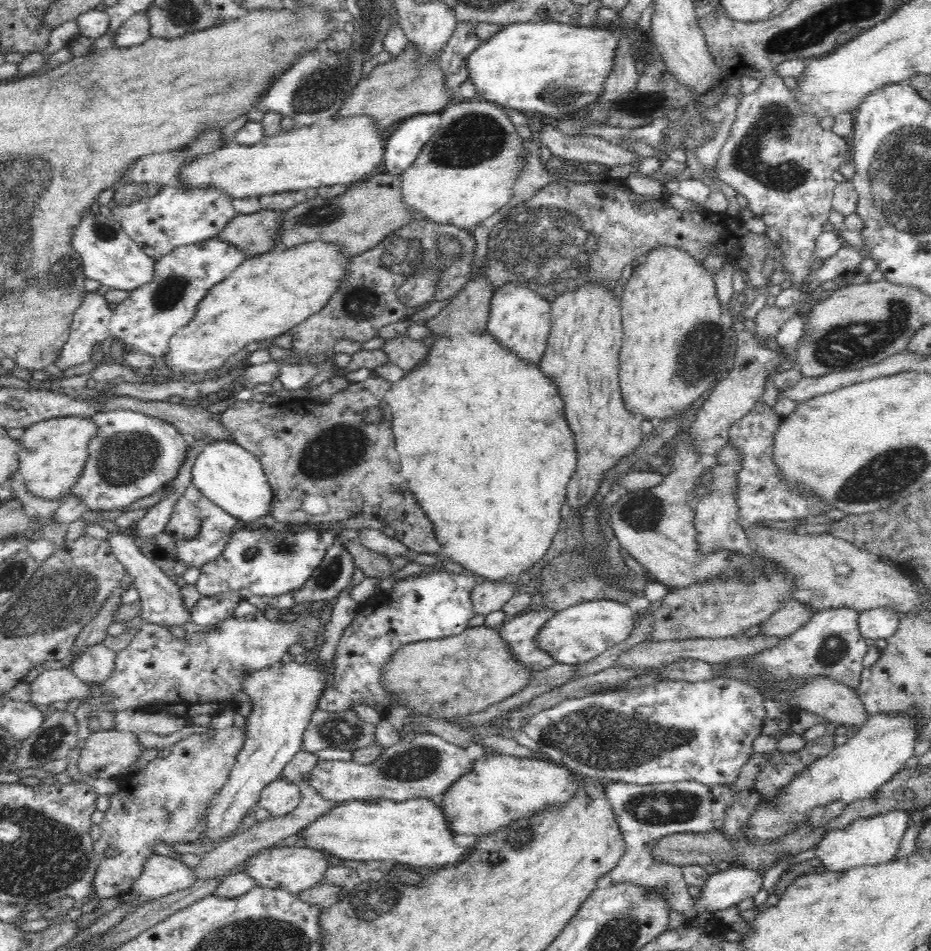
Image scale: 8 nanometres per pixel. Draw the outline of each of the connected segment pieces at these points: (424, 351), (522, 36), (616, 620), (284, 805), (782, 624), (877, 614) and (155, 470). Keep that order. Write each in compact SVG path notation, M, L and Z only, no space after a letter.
M406 334L386 339L382 350L388 355L390 363L398 365L407 373L428 356L429 347L426 342L416 341Z
M514 23L505 25L468 56L468 78L475 86L477 99L496 103L507 110L518 110L537 118L563 119L590 110L600 100L605 82L614 66L615 50L621 31L617 25L607 28L584 28L574 24Z
M589 600L558 611L544 625L537 646L548 652L559 664L578 665L600 657L612 646L626 641L637 624L638 611L632 611L626 600Z
M279 777L263 788L258 806L268 810L271 817L283 817L290 814L300 801L301 792L296 783Z
M792 598L778 612L775 612L758 625L762 637L786 637L794 634L798 628L804 628L811 616L815 615L818 610L811 610L810 604L802 604Z
M873 608L859 611L858 626L864 639L888 639L898 632L903 614L893 608Z
M106 410L106 412L100 411L91 417L98 426L98 433L88 444L88 460L86 460L78 482L74 484L69 494L80 497L92 511L122 509L144 496L150 496L155 491L162 490L177 475L179 466L181 462L184 462L191 445L174 426L159 418L146 416L142 412Z

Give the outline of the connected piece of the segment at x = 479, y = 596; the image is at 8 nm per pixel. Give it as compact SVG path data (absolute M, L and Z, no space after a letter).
M479 581L473 588L471 599L475 614L490 614L502 610L503 606L518 591L514 584L504 581Z

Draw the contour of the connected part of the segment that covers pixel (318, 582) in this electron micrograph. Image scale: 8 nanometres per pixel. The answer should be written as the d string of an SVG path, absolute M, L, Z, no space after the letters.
M336 537L332 546L326 549L322 562L316 567L312 576L302 588L286 592L282 596L263 597L264 602L272 608L291 608L302 602L330 600L339 596L342 590L350 586L355 562L352 555L342 545L344 539Z

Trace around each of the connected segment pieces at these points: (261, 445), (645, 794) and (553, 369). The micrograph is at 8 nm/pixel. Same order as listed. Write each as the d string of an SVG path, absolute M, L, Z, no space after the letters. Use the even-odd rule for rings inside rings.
M372 371L366 380L351 383L322 403L311 402L305 398L295 408L288 409L288 406L278 408L277 405L251 399L234 401L233 405L221 414L222 425L226 431L261 462L273 492L269 514L275 518L277 525L344 522L356 514L371 512L373 516L386 520L387 526L392 526L395 530L394 537L412 551L436 555L442 550L442 544L434 533L434 523L428 519L428 515L410 491L408 481L404 480L402 475L396 440L390 430L392 423L382 419L383 412L390 414L389 404L385 401L385 394L390 387L389 380ZM310 494L321 494L327 501L328 511L309 515L302 510L302 502Z
M689 780L640 785L624 781L608 782L605 796L612 805L612 812L616 815L626 850L616 866L599 878L596 882L597 888L622 884L622 882L643 886L649 890L661 888L665 890L671 910L677 910L690 919L695 918L698 912L695 912L694 899L688 893L688 885L684 882L680 868L666 866L664 862L654 860L651 848L660 837L666 835L721 829L726 820L726 810L734 802L736 794L738 791L732 789L730 783L704 785L700 781Z
M584 284L576 292L564 292L551 302L550 336L542 355L539 367L544 375L552 376L554 384L558 384L562 400L566 402L566 418L576 434L576 450L578 454L578 466L572 474L572 480L568 482L568 504L574 510L584 508L592 496L598 492L600 480L604 478L606 470L614 466L618 460L628 456L635 449L644 447L640 442L640 422L636 416L632 416L630 410L626 410L624 398L620 394L620 382L618 382L618 368L620 368L620 346L622 346L622 321L621 321L620 297L614 296L613 290L605 288L603 284Z

